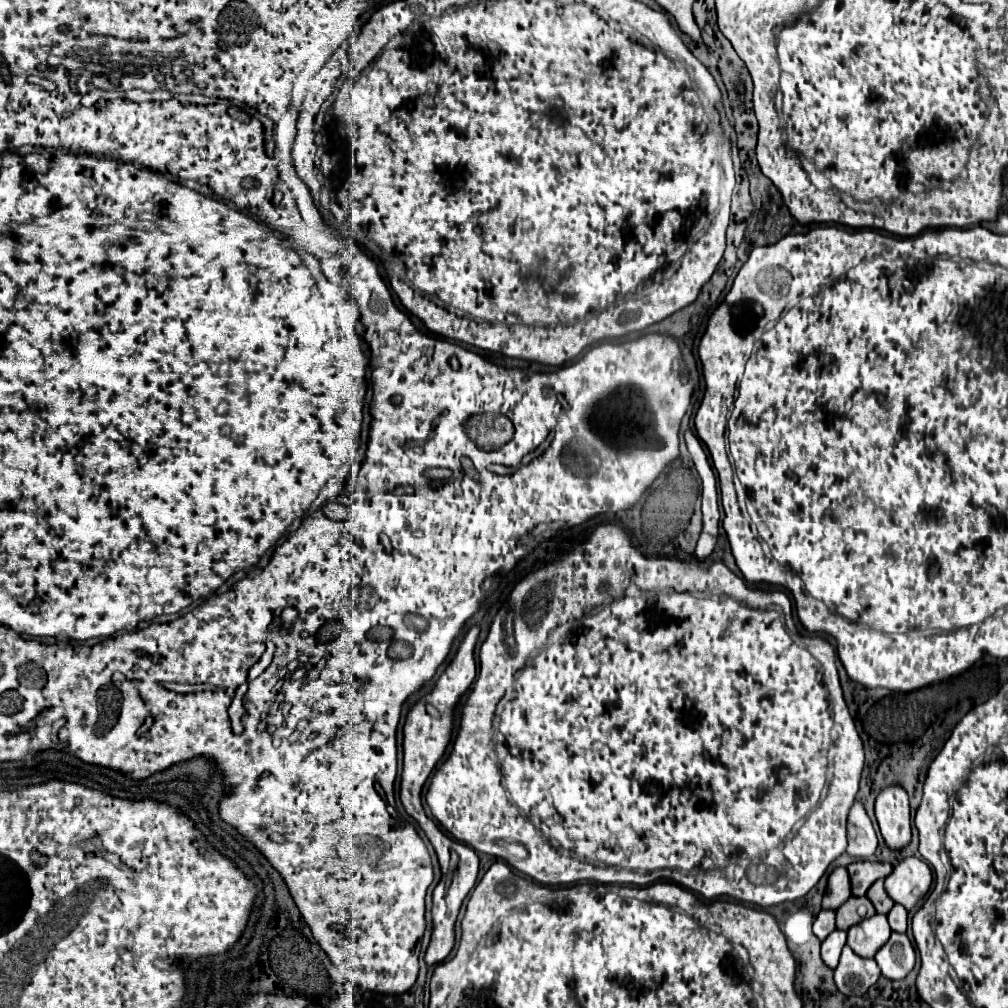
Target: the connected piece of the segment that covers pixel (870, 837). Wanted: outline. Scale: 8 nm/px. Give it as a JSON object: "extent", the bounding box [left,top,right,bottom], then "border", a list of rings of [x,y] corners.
{"extent":[846,802,878,860],"border":[[[854,802],[848,814],[848,824],[854,828],[848,828],[848,848],[846,854],[866,860],[874,854],[878,840],[876,840],[876,832],[872,828],[872,820],[868,818],[862,802]]]}

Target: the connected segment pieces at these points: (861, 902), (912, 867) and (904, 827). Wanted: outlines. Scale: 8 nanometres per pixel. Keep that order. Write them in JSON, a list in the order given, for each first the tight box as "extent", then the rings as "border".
[{"extent":[836,896,876,930],"border":[[[850,896],[838,910],[836,910],[836,928],[848,930],[852,924],[858,924],[862,918],[872,916],[876,910],[866,896]]]},{"extent":[884,858,932,910],"border":[[[904,858],[900,860],[894,870],[886,876],[884,886],[888,896],[910,910],[918,900],[922,900],[932,884],[930,868],[920,858]]]},{"extent":[876,786,910,850],"border":[[[886,786],[876,798],[876,820],[886,844],[900,850],[910,842],[910,808],[908,794],[902,786]]]}]

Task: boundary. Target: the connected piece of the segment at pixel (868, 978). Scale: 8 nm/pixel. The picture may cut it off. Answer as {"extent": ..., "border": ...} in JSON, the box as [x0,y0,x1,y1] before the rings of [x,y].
{"extent":[834,946,880,996],"border":[[[844,946],[840,962],[834,970],[836,988],[846,996],[864,996],[866,990],[876,984],[880,968],[876,960],[856,956],[848,946]]]}

